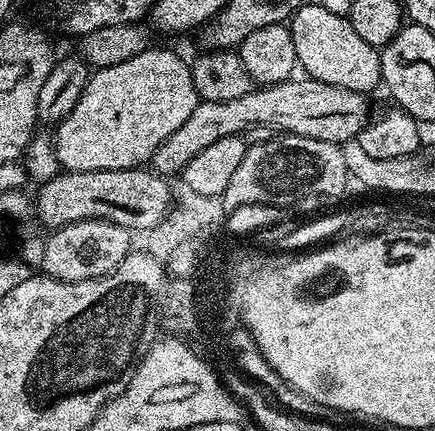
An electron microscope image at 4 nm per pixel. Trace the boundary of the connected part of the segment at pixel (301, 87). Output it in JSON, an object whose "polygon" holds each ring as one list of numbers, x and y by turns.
{"polygon":[[294,77,286,79,284,83,258,86,251,93,243,93,243,97,234,97,231,101,201,101,191,113,191,117,187,117,187,121,183,121,183,125,179,125,179,129,175,129,175,133,171,133,171,137,167,137,159,145,151,163,156,173,161,176,180,176,184,172,187,161,191,161,191,157,197,156,202,149,208,149,213,142,219,141,222,137,241,135,249,127,257,125,269,125,278,133,298,135,315,141,327,141,338,145,352,144,371,118,369,103,365,99,368,98,359,91,343,89,339,85,327,85,318,79]]}

